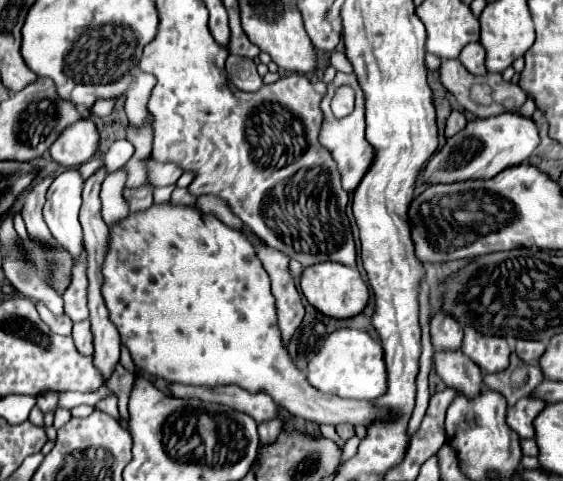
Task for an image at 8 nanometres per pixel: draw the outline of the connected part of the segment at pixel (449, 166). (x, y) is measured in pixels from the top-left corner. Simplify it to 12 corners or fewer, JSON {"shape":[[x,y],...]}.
{"shape":[[531,117],[473,119],[423,169],[429,185],[489,179],[537,149]]}

